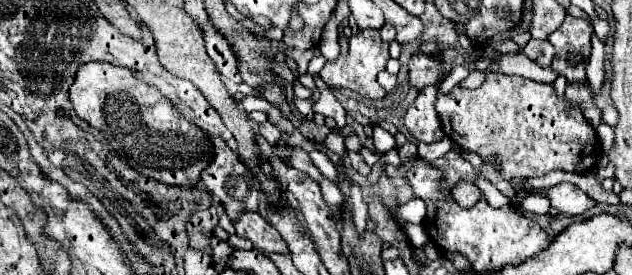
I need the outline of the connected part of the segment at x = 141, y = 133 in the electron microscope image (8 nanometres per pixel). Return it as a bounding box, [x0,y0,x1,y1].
[69,62,213,186]

